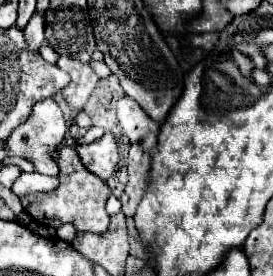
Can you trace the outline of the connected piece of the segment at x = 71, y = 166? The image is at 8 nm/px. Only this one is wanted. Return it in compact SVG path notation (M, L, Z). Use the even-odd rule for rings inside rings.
M63 147L59 151L59 189L51 191L51 193L35 193L35 195L27 195L21 199L23 209L37 221L37 223L45 223L45 219L55 219L49 221L49 227L59 227L63 223L73 223L77 227L77 231L89 231L89 233L105 233L109 227L109 215L105 211L105 201L111 195L111 189L101 181L95 179L95 175L91 175L91 171L87 171L83 167L83 163L79 163L79 155L75 155L73 147Z

